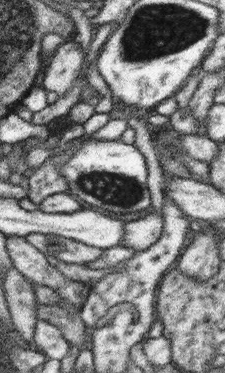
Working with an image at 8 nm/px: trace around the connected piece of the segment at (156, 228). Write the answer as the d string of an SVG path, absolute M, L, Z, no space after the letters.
M153 211L145 217L125 223L124 230L122 245L140 252L160 241L165 230L165 217L162 213Z

